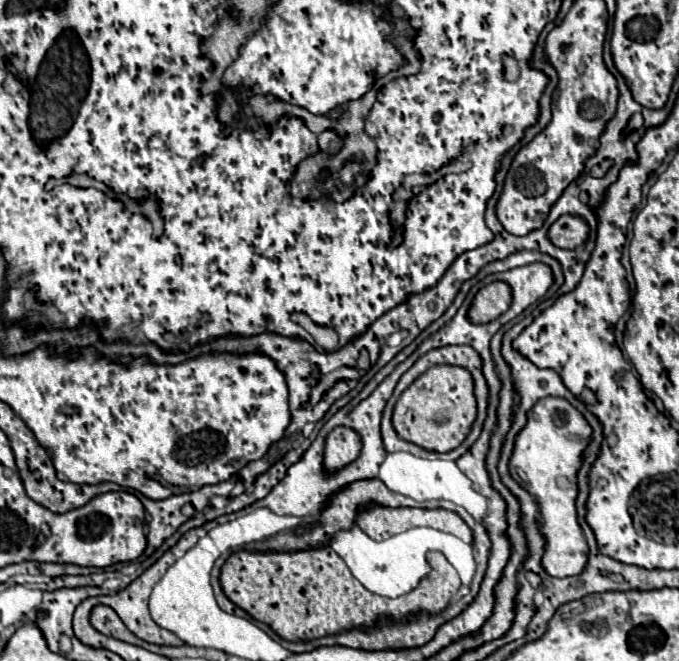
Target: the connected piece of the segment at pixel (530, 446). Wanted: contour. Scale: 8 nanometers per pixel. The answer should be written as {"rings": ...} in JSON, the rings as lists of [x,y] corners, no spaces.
{"rings":[[[547,396],[527,412],[527,424],[517,434],[513,454],[509,458],[509,474],[539,504],[539,530],[545,538],[541,564],[549,576],[575,576],[587,564],[589,546],[583,538],[575,512],[575,474],[581,466],[589,436],[589,424],[565,398]]]}

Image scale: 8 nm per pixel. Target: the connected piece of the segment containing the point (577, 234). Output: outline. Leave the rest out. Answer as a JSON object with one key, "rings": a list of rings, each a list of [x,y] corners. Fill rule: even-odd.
{"rings":[[[569,214],[559,216],[547,232],[549,240],[557,248],[567,248],[567,250],[583,244],[587,240],[587,234],[589,234],[587,224],[581,218],[575,218],[575,216],[569,216]]]}

